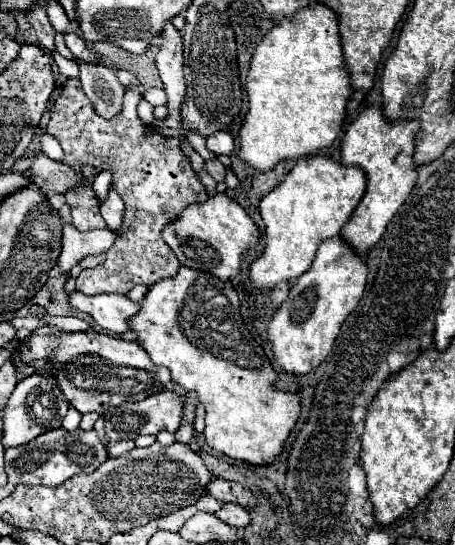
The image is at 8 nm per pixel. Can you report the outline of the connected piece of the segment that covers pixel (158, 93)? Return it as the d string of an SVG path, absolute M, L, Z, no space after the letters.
M150 88L146 89L144 93L142 93L142 97L152 105L152 107L166 105L166 93L164 93L164 89L162 88Z

